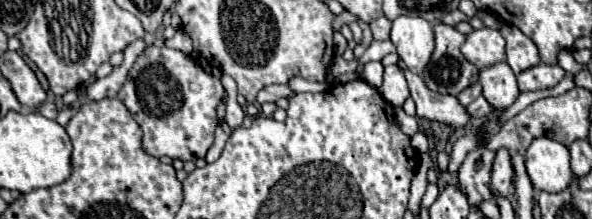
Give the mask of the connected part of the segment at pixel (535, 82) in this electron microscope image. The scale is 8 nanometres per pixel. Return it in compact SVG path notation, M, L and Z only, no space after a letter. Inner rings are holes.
M537 64L517 76L517 84L521 92L527 90L543 90L543 88L553 88L557 82L561 82L565 76L565 70L557 64Z

